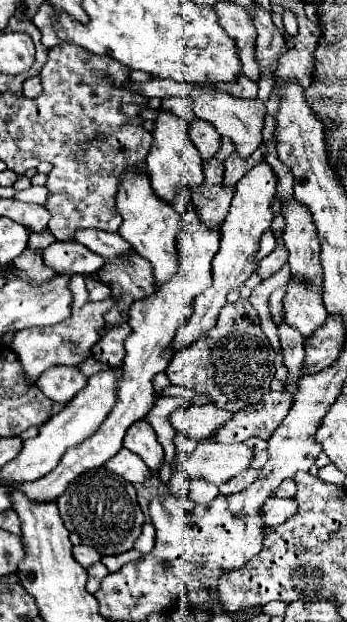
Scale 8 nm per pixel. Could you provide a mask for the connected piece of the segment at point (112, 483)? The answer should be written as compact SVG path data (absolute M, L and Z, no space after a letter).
M103 466L97 470L87 470L85 474L81 474L81 478L77 478L77 482L71 482L65 490L65 494L61 494L61 500L57 500L61 518L65 520L65 528L73 534L79 534L81 544L89 544L93 546L99 554L103 556L113 556L113 554L123 554L127 550L133 548L135 540L141 536L141 528L143 528L143 512L137 504L137 496L135 496L135 488L133 484L129 484L125 478L107 472Z

